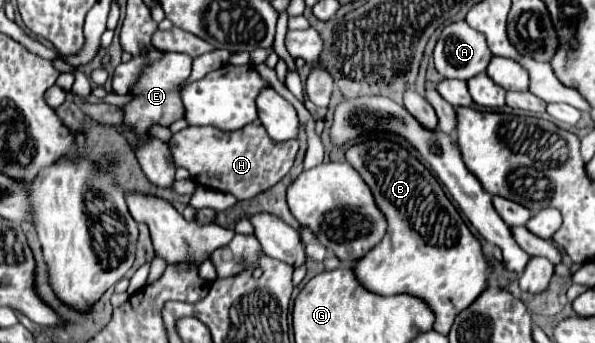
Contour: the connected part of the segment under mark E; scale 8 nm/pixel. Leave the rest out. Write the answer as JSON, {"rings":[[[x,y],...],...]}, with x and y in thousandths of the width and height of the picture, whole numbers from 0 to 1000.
{"rings":[[[277,155],[274,166],[247,184],[230,230],[230,242],[220,254],[220,294],[203,306],[207,324],[207,347],[203,364],[210,376],[220,376],[234,411],[250,411],[254,394],[254,370],[257,364],[271,364],[271,370],[284,370],[287,359],[294,359],[297,347],[308,341],[311,312],[304,294],[304,259],[311,254],[318,219],[321,219],[321,184],[324,172],[311,155]]]}

